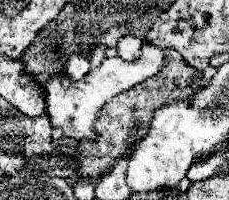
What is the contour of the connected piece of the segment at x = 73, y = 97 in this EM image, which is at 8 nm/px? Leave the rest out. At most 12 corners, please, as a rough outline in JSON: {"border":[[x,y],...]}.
{"border":[[144,44],[134,64],[106,58],[74,82],[46,82],[46,114],[64,138],[98,140],[106,102],[152,78],[164,52]]}

